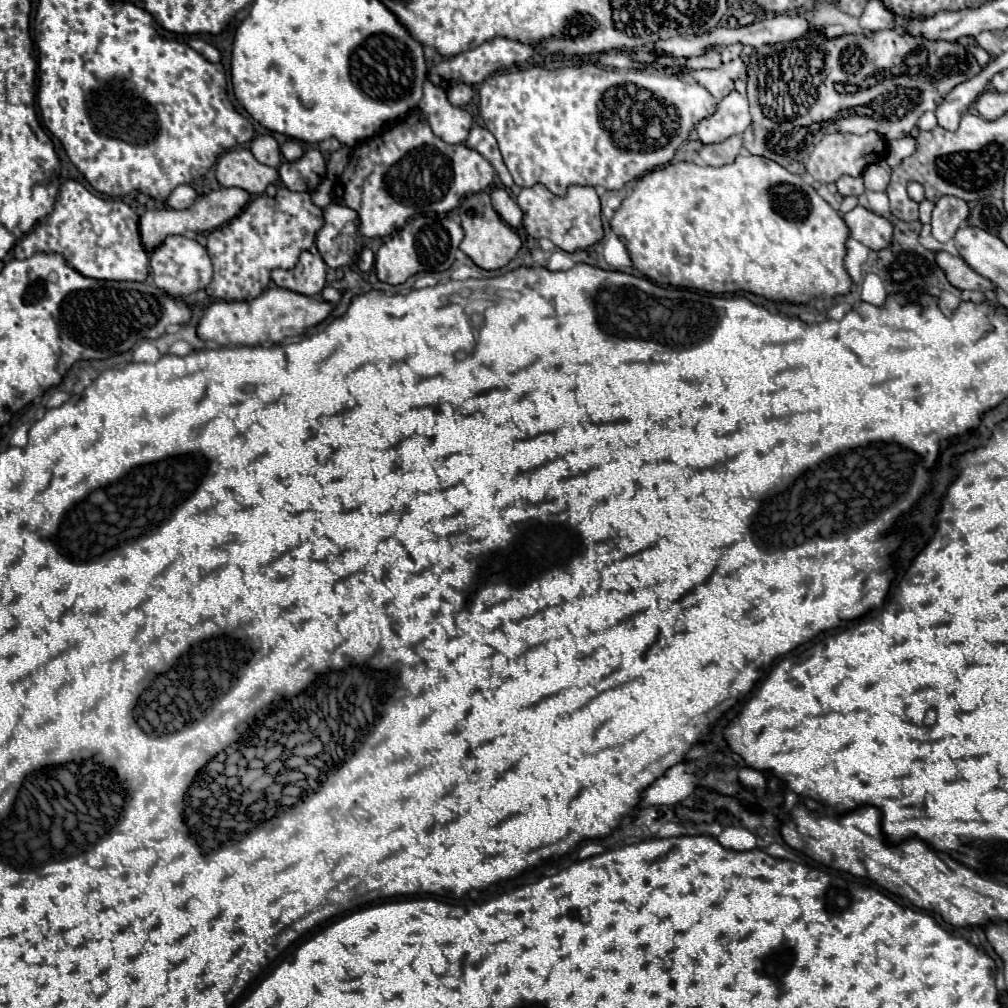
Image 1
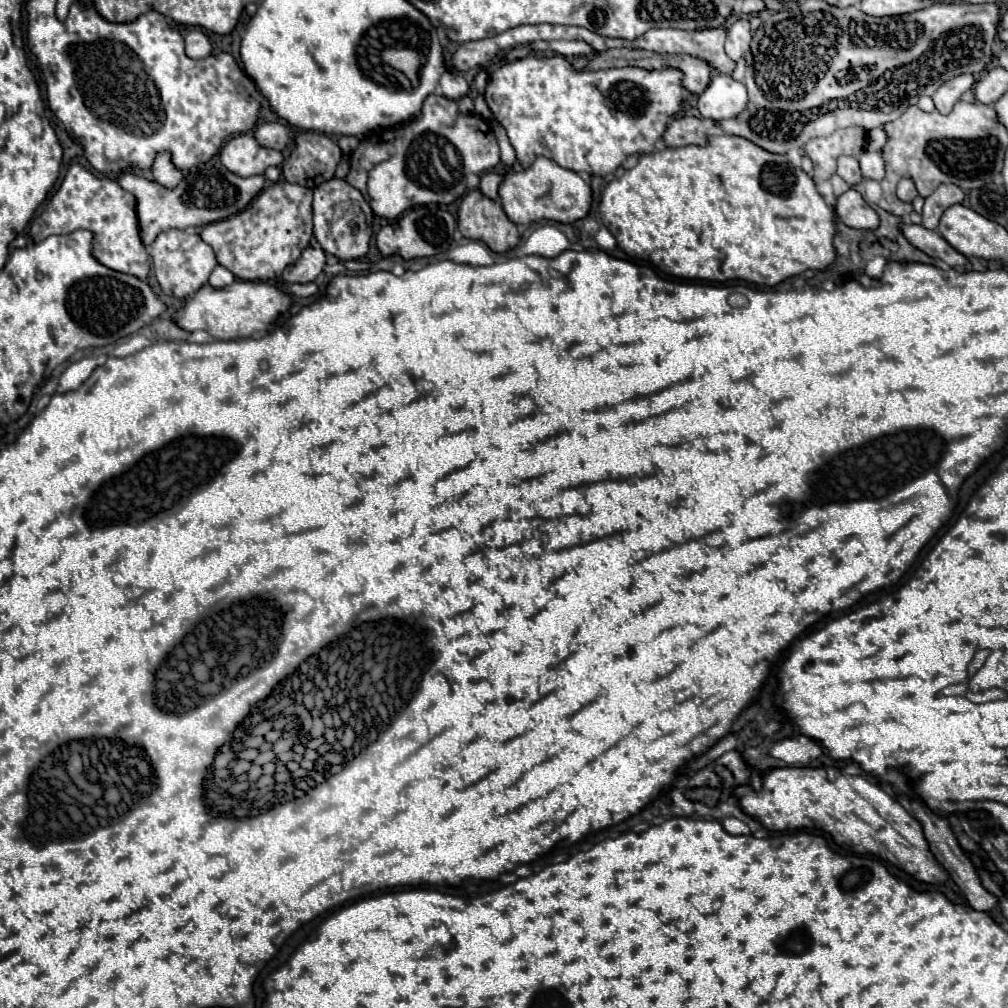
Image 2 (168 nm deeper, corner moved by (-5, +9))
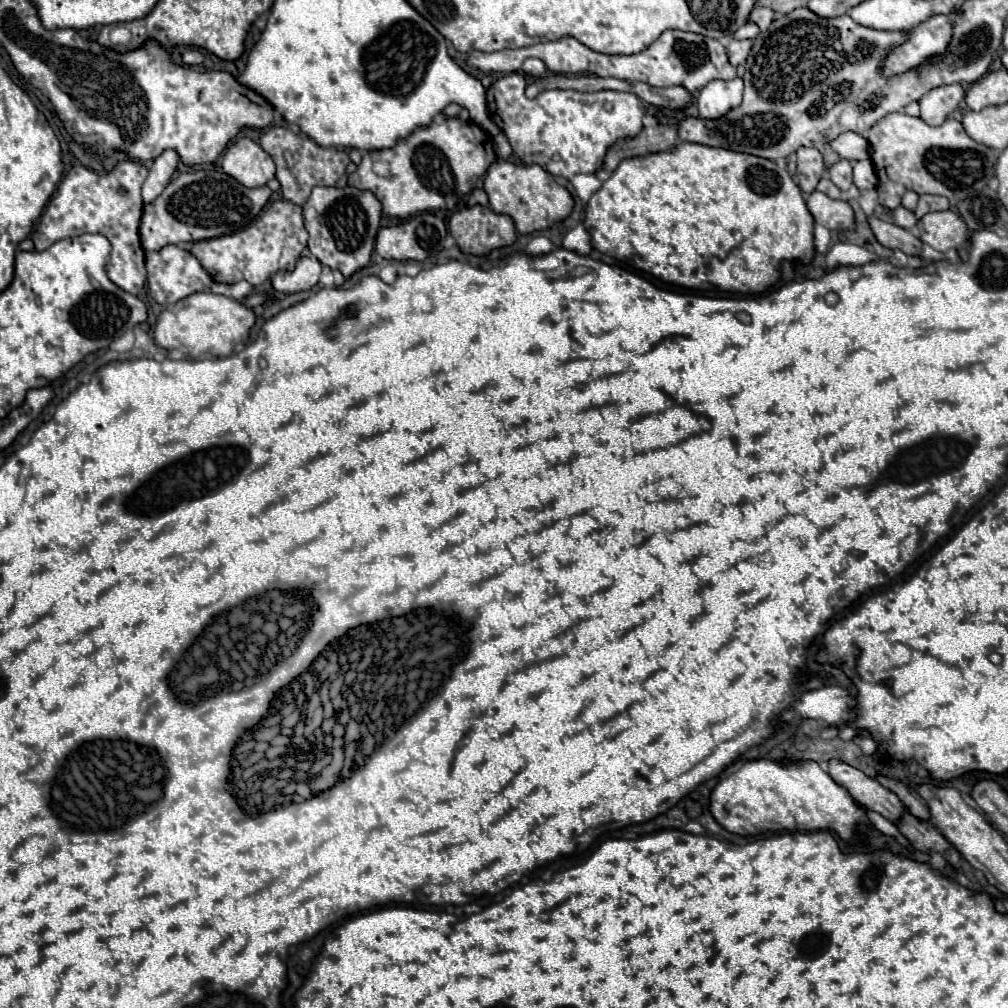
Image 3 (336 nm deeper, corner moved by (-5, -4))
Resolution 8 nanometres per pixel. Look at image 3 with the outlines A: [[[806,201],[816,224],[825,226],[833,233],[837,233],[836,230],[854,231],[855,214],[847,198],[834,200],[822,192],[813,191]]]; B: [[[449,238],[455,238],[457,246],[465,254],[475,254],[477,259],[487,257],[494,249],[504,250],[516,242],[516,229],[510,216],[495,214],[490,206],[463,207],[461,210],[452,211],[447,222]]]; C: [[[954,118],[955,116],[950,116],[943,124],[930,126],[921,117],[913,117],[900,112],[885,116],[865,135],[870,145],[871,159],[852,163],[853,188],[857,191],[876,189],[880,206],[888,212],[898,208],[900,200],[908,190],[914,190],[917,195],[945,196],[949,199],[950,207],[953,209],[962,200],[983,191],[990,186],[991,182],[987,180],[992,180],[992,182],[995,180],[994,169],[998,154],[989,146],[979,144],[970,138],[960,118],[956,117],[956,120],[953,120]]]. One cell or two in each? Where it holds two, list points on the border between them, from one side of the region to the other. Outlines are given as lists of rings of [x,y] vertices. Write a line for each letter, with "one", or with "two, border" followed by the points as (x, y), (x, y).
A: one
B: one
C: two, border (871, 159), (877, 178), (876, 188)

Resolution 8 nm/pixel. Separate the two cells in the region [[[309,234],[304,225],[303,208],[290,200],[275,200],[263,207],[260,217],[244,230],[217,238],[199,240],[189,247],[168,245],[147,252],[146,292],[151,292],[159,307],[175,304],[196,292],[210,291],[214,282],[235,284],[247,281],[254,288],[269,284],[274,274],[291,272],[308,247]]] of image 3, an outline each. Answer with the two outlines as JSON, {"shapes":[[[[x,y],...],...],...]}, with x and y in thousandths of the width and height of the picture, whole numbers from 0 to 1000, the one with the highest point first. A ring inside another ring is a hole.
{"shapes":[[[[273,198],[261,205],[258,215],[242,228],[215,236],[197,238],[188,244],[199,264],[207,270],[212,280],[233,282],[245,279],[252,286],[267,282],[272,272],[289,270],[306,245],[307,232],[302,223],[301,206],[288,198]]],[[[167,243],[162,246],[146,250],[144,252],[144,263],[146,268],[146,286],[145,290],[150,290],[152,298],[158,305],[174,302],[189,292],[194,290],[208,289],[209,284],[212,282],[211,276],[207,270],[199,264],[196,256],[188,250],[188,245],[182,243]]]]}

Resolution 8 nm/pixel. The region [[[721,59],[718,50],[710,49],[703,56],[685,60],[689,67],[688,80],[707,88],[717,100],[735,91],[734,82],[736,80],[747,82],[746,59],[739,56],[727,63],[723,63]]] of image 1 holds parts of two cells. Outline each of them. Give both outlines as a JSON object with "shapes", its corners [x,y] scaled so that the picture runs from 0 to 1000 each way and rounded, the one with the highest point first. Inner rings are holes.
{"shapes":[[[[704,49],[697,56],[684,58],[680,60],[680,63],[686,69],[706,69],[716,65],[715,59],[716,57],[713,56],[712,50]]],[[[733,56],[725,62],[717,63],[711,68],[692,70],[684,68],[683,79],[695,83],[711,99],[715,99],[716,96],[722,95],[724,91],[729,90],[728,81],[730,79],[741,81],[741,61]]]]}

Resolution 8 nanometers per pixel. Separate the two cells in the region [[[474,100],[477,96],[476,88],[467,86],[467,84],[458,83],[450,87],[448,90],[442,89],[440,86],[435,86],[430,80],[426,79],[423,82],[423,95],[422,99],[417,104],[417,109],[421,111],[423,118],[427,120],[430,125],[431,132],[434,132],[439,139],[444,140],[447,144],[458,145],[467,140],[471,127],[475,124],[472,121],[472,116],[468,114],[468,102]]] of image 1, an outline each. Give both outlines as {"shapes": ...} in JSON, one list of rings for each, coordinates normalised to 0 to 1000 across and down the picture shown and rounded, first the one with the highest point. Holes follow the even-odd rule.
{"shapes":[[[[427,79],[420,81],[419,98],[414,103],[420,117],[436,138],[443,143],[454,144],[463,139],[471,123],[464,107],[450,105],[444,99],[443,89],[432,85]]],[[[454,82],[443,89],[443,95],[444,99],[446,99],[450,105],[464,107],[465,104],[462,103],[468,99],[468,95],[470,95],[471,99],[473,89],[467,85],[463,85],[463,83]]]]}

